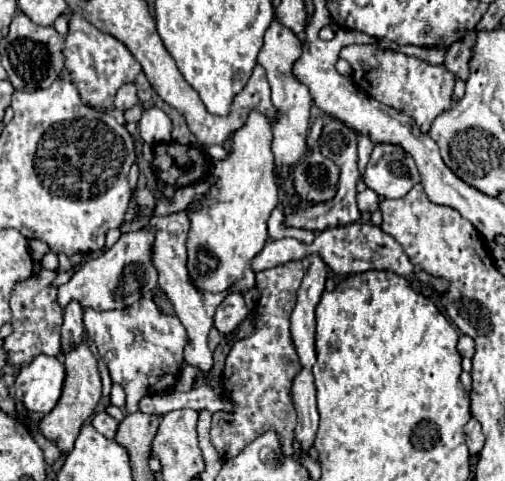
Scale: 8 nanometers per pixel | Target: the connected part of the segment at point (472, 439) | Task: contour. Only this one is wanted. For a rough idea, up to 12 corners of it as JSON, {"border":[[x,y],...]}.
{"border":[[475,418],[465,426],[467,448],[473,456],[483,448],[481,426]]}

